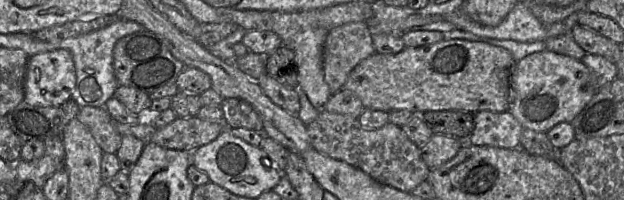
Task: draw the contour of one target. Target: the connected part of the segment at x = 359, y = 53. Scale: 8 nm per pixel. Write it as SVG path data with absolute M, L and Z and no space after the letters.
M351 22L330 30L323 49L323 70L331 93L342 89L351 71L373 53L373 35L367 22Z

